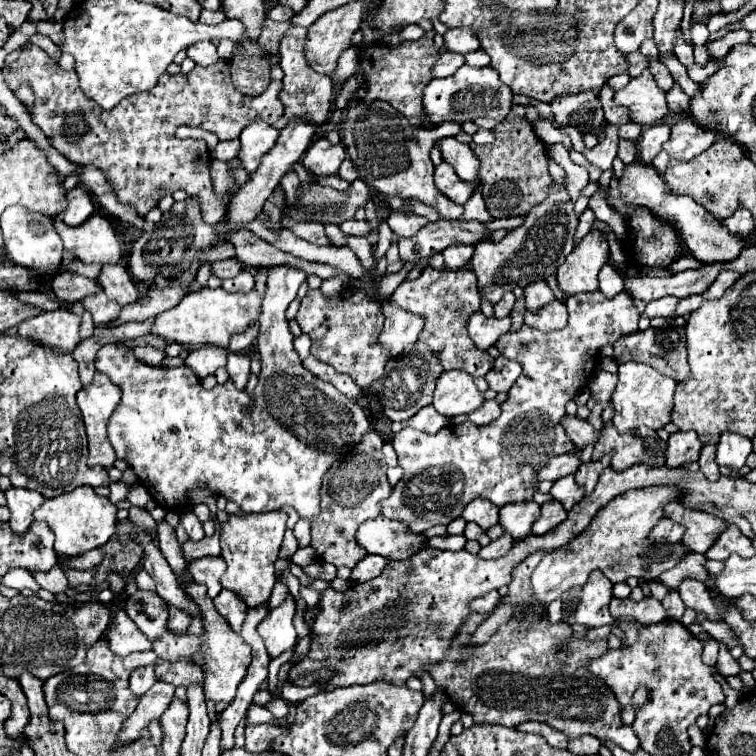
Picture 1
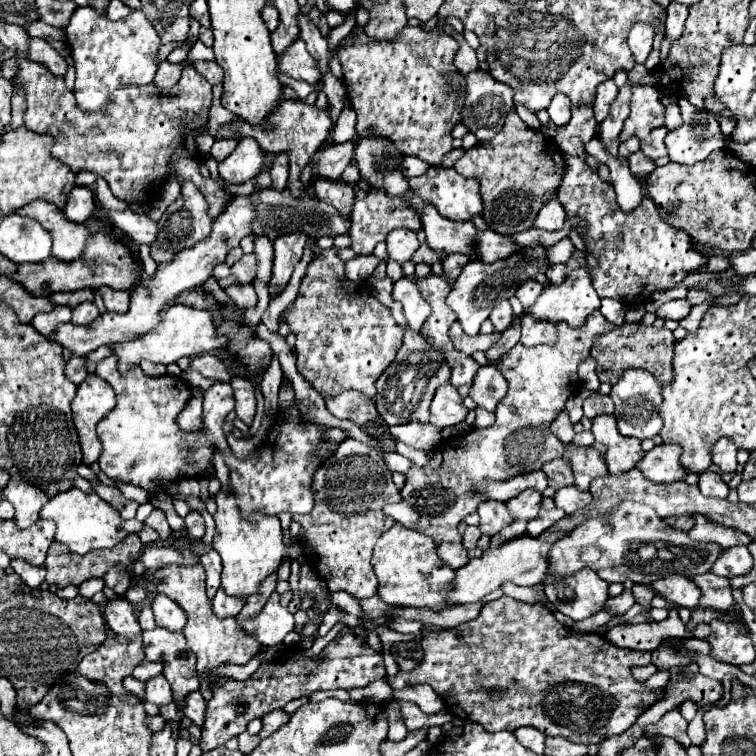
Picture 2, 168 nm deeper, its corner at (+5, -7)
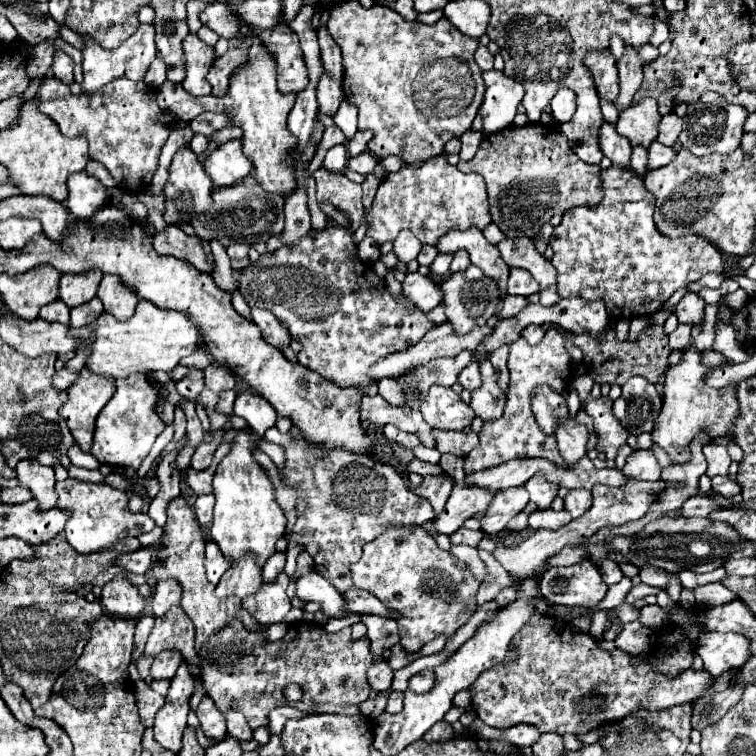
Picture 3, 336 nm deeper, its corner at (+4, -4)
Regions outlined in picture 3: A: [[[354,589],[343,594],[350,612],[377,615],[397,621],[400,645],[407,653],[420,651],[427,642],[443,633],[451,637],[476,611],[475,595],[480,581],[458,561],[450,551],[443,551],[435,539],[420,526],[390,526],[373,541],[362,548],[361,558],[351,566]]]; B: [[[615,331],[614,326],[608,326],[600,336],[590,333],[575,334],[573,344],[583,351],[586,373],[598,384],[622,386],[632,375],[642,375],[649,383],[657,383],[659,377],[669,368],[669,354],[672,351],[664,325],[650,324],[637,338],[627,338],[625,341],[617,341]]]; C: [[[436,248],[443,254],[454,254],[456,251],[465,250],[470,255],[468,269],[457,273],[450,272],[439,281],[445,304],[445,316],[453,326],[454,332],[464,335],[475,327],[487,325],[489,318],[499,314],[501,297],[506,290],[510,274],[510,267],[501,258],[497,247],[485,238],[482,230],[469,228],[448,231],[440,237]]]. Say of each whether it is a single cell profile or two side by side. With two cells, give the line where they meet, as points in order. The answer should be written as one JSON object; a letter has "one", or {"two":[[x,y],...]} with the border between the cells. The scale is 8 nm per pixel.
{"A":{"two":[[354,587],[367,590],[376,596],[394,612],[396,619]]},"B":"one","C":{"two":[[470,264],[474,264],[484,274],[491,276],[503,292]]}}

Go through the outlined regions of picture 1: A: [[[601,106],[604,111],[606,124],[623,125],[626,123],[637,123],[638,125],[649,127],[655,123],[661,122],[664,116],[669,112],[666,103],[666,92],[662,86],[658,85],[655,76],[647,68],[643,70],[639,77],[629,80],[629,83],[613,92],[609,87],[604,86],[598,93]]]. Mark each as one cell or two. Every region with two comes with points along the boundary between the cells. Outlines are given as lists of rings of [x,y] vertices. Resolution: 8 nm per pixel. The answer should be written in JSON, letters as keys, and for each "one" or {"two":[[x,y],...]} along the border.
{"A":{"two":[[614,92],[613,100],[618,104],[622,104],[628,110],[632,121]]}}

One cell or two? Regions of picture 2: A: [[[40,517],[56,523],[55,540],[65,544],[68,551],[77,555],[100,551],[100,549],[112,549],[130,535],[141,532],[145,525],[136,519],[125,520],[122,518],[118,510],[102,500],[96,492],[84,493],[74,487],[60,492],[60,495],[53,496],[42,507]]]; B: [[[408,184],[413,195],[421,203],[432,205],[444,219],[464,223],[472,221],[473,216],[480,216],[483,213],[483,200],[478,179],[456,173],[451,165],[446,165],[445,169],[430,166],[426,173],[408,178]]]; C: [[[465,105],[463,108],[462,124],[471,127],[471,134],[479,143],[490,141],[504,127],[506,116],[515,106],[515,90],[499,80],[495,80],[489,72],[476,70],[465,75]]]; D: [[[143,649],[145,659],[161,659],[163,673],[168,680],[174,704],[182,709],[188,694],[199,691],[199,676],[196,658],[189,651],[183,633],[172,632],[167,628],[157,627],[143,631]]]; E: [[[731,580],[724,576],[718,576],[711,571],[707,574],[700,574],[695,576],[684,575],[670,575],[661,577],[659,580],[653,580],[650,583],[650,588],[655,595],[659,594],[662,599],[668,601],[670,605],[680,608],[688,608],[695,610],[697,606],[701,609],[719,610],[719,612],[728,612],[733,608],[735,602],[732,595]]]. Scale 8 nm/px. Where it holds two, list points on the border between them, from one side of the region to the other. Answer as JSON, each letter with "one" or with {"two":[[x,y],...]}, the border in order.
{"A":"one","B":"one","C":"one","D":"one","E":{"two":[[693,577],[701,592],[697,600],[698,605]]}}

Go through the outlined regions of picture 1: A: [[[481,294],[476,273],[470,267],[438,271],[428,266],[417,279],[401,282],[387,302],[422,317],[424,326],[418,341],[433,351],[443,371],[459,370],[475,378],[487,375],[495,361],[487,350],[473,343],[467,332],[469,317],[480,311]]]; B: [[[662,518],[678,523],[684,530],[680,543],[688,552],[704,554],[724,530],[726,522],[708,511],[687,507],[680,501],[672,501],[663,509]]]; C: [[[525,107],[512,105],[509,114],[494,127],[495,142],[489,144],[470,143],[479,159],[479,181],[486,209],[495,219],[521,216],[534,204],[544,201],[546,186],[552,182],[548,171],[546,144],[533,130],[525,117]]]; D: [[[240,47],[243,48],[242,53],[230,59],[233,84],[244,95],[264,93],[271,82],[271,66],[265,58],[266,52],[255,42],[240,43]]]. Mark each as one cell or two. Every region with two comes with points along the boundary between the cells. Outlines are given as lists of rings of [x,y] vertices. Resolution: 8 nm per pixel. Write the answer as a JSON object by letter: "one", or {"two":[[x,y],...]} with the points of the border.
{"A":"one","B":"one","C":"one","D":"one"}

